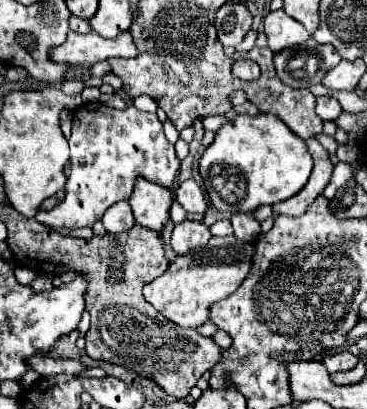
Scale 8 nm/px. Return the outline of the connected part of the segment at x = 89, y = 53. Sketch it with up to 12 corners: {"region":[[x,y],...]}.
{"region":[[69,32],[51,60],[93,66],[137,56],[129,32],[115,38]]}

